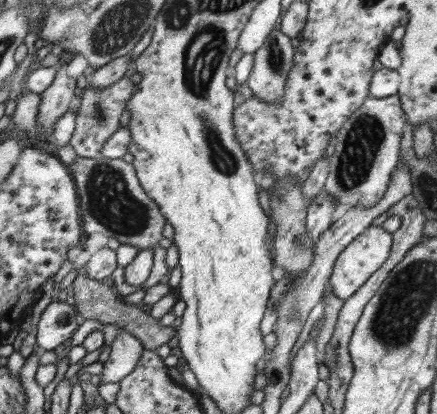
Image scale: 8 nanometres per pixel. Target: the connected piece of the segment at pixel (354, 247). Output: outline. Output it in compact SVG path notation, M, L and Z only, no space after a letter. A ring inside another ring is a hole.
M370 226L359 234L338 255L329 278L332 293L342 300L350 299L363 284L387 261L391 251L393 236L381 226Z

